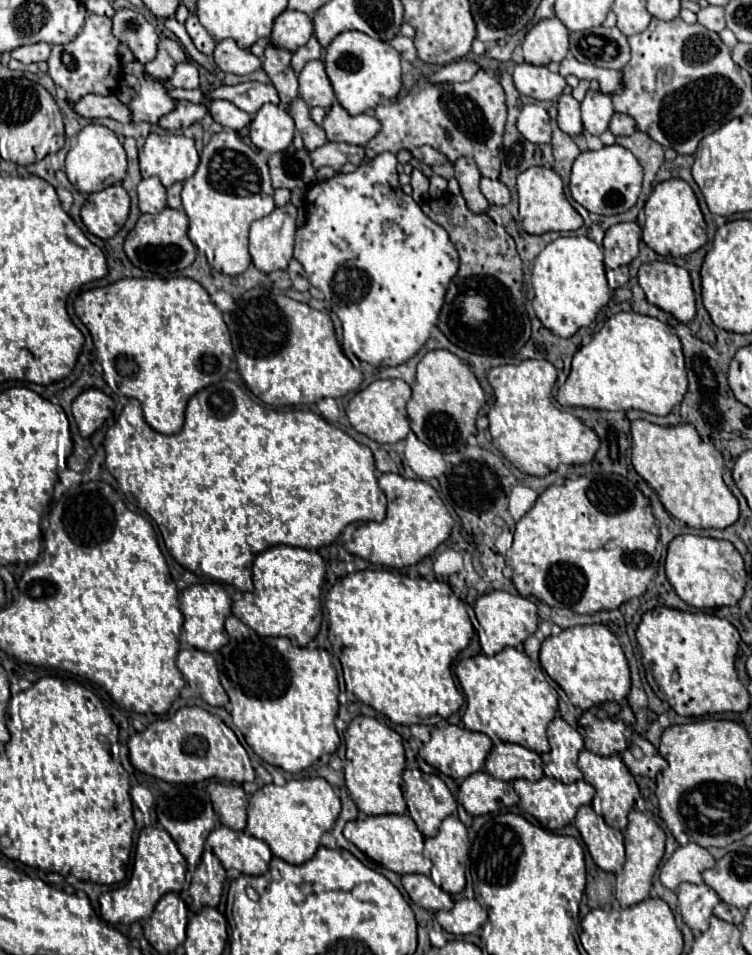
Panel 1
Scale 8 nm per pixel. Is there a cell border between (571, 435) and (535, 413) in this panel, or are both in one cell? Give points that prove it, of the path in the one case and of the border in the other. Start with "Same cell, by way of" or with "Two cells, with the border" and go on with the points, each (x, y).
Same cell, by way of (564, 442)

